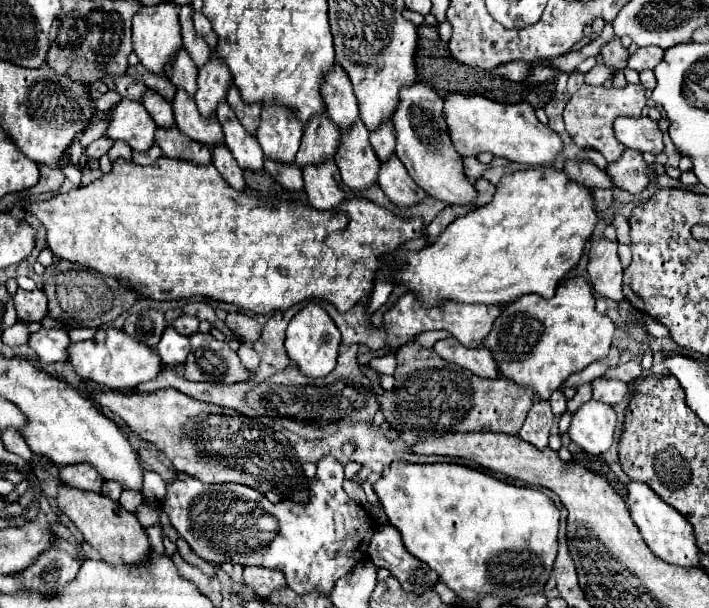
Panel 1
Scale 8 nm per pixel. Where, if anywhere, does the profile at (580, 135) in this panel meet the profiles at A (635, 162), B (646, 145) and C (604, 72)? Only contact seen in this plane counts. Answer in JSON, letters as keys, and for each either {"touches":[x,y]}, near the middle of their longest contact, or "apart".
{"A":{"touches":[618,159]},"B":{"touches":[614,131]},"C":{"touches":[593,85]}}

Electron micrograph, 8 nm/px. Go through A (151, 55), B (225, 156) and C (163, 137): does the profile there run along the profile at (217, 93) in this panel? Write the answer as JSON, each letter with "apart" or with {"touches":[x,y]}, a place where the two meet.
{"A":"apart","B":"apart","C":"apart"}

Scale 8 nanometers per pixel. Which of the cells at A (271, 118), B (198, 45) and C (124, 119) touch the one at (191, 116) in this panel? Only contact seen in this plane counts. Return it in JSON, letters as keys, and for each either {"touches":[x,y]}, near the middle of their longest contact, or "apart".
{"A":"apart","B":"apart","C":"apart"}

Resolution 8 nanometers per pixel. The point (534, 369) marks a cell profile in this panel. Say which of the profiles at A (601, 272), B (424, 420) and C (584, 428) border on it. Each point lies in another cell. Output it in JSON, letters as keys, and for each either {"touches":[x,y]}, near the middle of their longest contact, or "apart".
{"A":{"touches":[591,286]},"B":{"touches":[518,385]},"C":"apart"}

